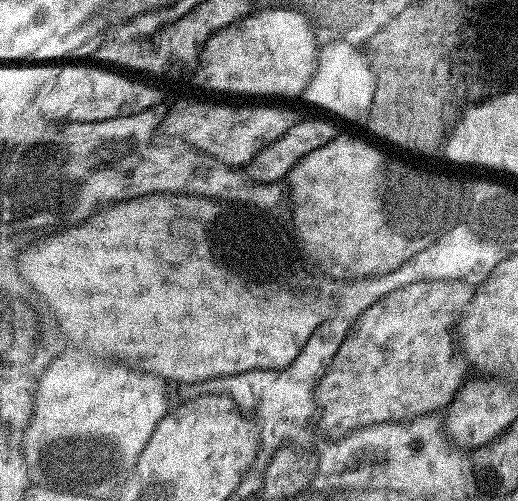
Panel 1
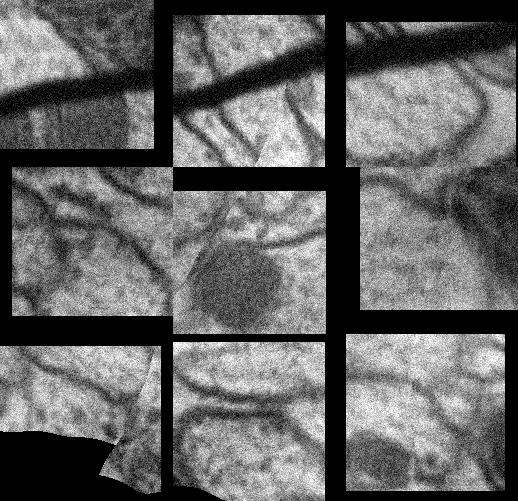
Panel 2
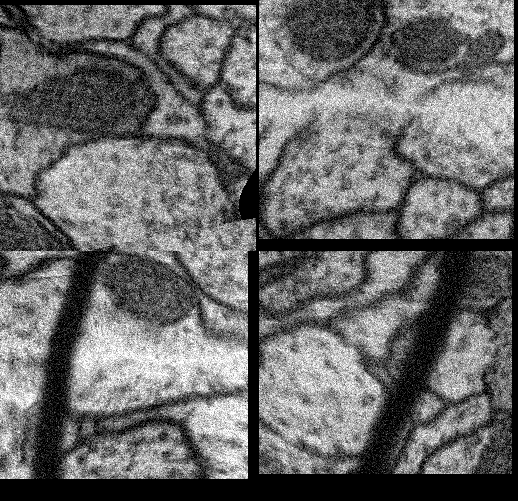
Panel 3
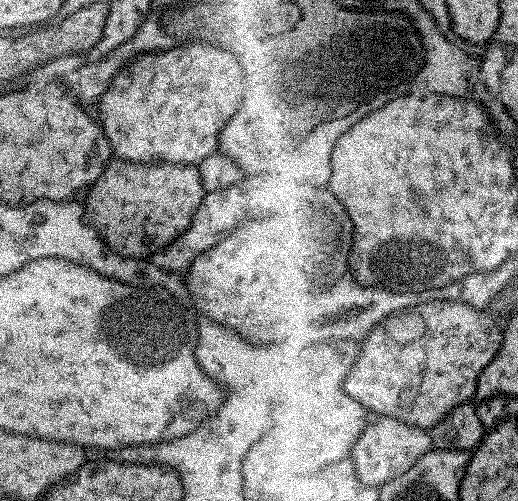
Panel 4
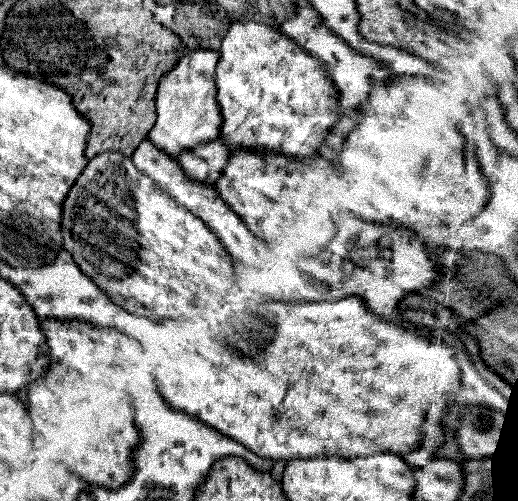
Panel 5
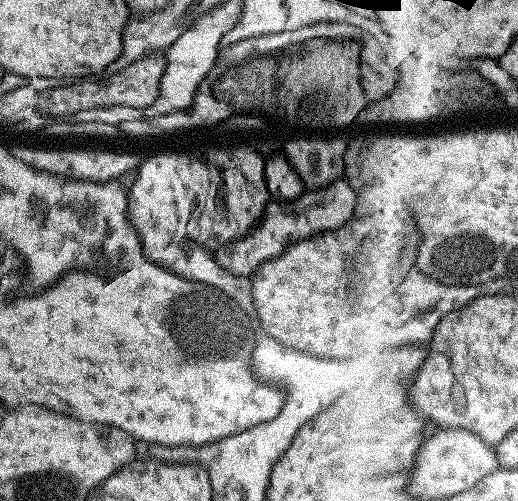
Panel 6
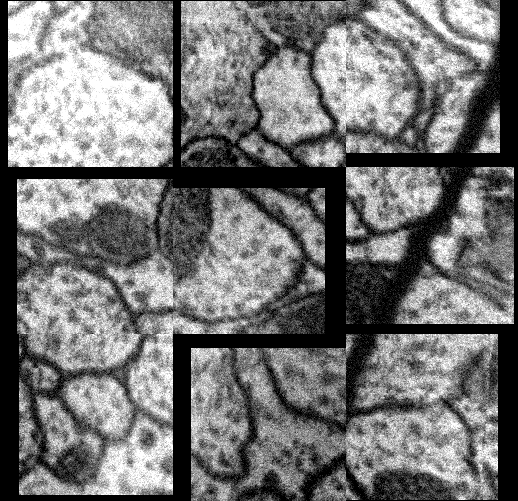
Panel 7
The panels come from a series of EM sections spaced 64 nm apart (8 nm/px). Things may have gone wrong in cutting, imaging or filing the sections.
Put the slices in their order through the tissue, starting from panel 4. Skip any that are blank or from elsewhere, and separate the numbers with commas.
4, 2, 6, 3, 5, 7, 1

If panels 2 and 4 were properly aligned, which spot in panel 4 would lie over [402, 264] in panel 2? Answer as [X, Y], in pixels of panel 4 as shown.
[15, 334]

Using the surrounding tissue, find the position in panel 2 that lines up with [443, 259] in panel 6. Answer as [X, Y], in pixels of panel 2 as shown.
[14, 131]

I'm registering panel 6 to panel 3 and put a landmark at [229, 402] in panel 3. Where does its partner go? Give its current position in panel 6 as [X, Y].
[242, 440]

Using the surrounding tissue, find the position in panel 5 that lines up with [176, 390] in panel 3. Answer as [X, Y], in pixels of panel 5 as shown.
[230, 431]

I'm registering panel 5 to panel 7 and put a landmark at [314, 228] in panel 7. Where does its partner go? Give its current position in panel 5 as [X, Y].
[220, 216]

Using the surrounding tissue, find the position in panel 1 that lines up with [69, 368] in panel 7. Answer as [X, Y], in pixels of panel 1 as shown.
[515, 379]

